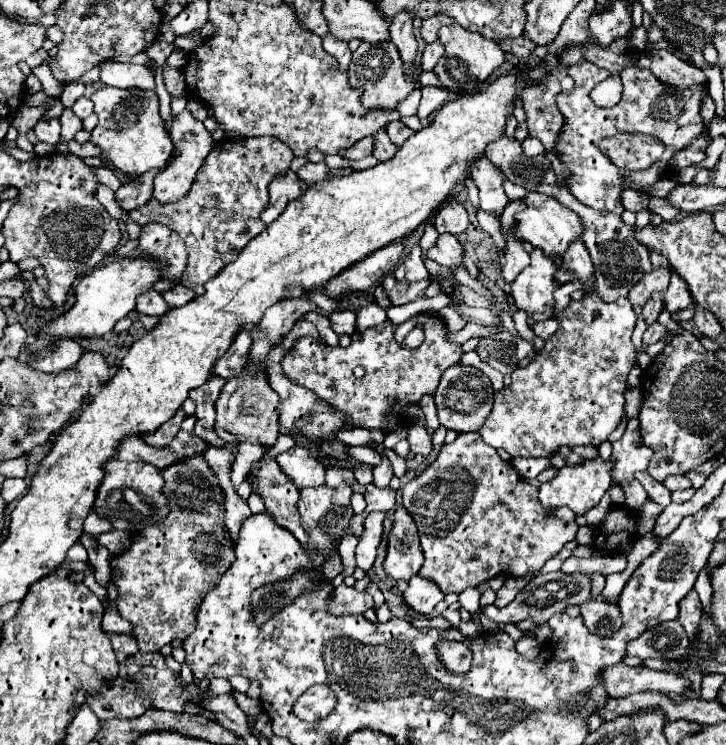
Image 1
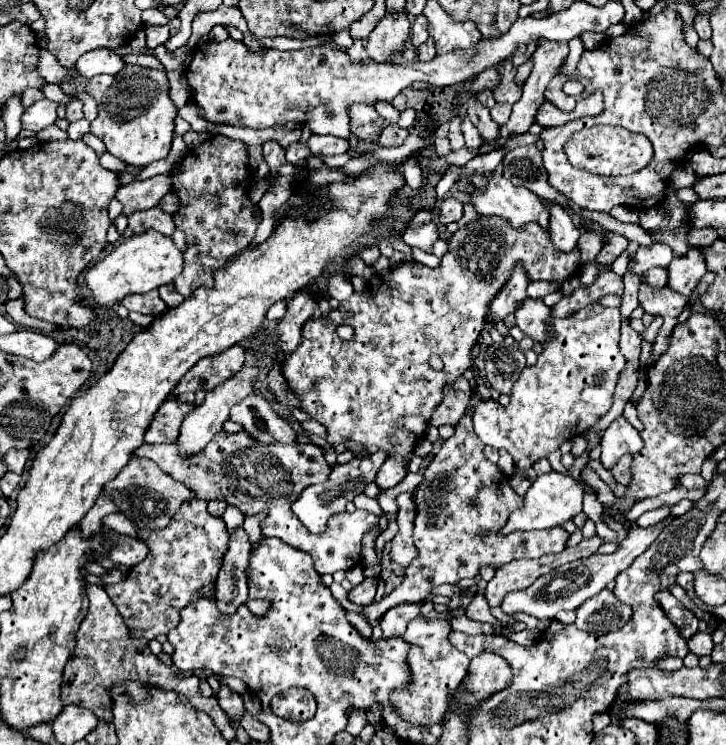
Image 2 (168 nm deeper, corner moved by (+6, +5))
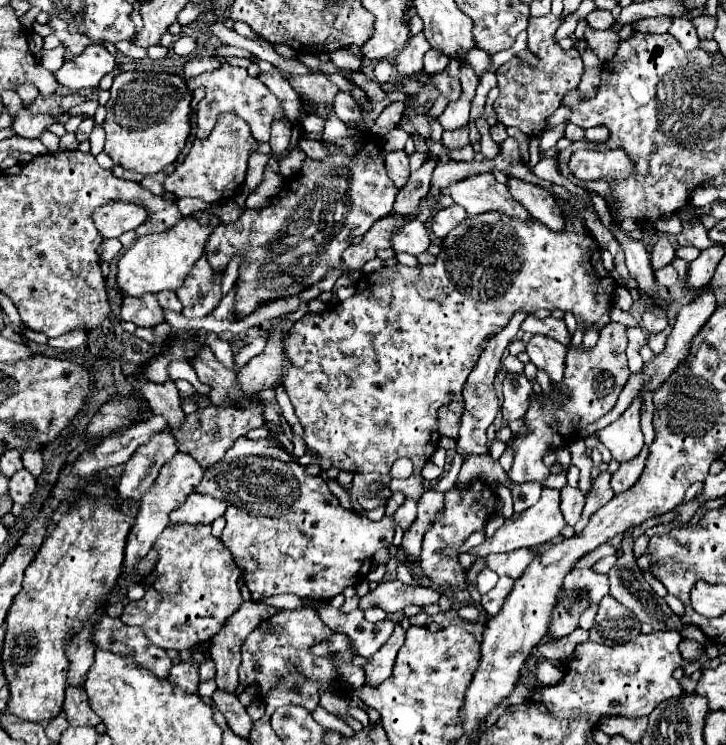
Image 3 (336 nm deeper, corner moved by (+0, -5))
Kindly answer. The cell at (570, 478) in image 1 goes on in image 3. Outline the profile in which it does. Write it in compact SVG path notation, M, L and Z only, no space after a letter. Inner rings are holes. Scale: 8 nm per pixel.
M543 488L541 498L539 498L539 502L535 506L531 506L525 512L515 514L509 520L505 520L505 524L491 538L485 538L483 544L471 548L469 554L473 554L475 558L487 558L487 556L499 554L499 552L511 552L511 550L517 550L517 548L529 548L533 544L541 544L541 542L557 538L563 526L565 526L563 514L559 514L559 490Z

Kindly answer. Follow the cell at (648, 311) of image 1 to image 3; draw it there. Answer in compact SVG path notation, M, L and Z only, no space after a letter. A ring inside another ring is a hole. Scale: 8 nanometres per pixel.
M669 264L669 266L663 266L663 268L655 270L655 278L657 278L657 282L659 282L661 286L671 288L671 286L677 282L677 270L675 270L671 264Z

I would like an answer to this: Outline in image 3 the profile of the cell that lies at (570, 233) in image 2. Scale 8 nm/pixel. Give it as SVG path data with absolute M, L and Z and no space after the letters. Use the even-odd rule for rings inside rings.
M509 176L507 190L533 218L541 220L547 228L551 228L555 232L563 230L563 226L565 226L563 216L561 216L559 208L555 206L555 198L551 194L547 194L547 190L543 186Z

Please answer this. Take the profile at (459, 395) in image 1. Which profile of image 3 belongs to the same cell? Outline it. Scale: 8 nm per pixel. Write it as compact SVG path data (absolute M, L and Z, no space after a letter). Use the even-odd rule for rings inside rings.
M451 402L439 408L439 434L447 438L457 438L459 430L459 414L463 410L461 402Z

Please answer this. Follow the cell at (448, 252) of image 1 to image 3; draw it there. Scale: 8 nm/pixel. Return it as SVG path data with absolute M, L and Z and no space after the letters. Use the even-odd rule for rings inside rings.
M417 218L403 222L391 236L391 246L395 252L407 252L413 256L427 252L429 242L429 232Z

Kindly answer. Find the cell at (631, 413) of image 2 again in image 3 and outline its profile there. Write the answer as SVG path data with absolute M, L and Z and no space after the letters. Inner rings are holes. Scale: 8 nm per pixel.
M644 445L641 452L639 452L633 460L623 462L623 464L617 468L617 472L613 472L613 476L611 476L611 488L613 488L615 494L629 490L629 488L639 480L641 472L643 472L645 468L645 461L648 455L649 447Z

